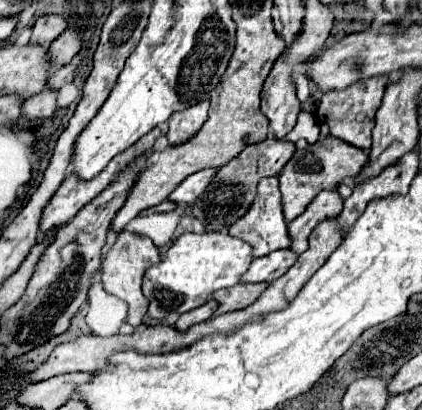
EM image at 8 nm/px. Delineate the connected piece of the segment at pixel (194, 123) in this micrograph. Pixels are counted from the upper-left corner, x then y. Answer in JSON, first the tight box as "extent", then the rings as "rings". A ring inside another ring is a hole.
{"extent":[167,101,209,145],"rings":[[[201,101],[193,107],[187,107],[185,111],[173,113],[169,117],[169,131],[167,131],[169,145],[181,145],[189,141],[193,135],[197,135],[197,131],[207,121],[207,111],[209,111],[209,101]]]}

